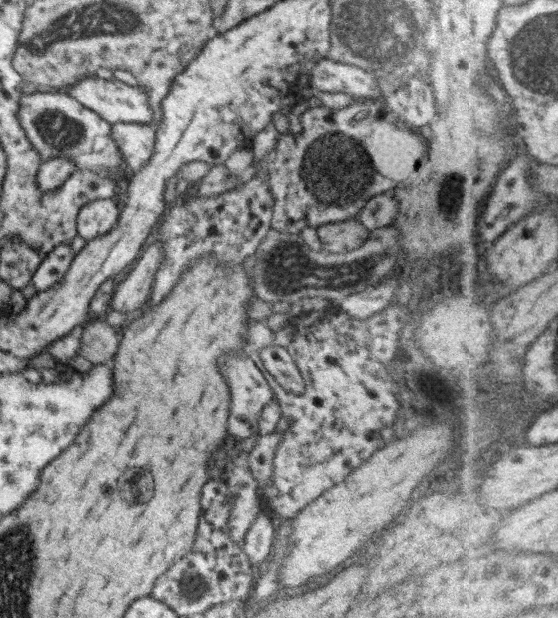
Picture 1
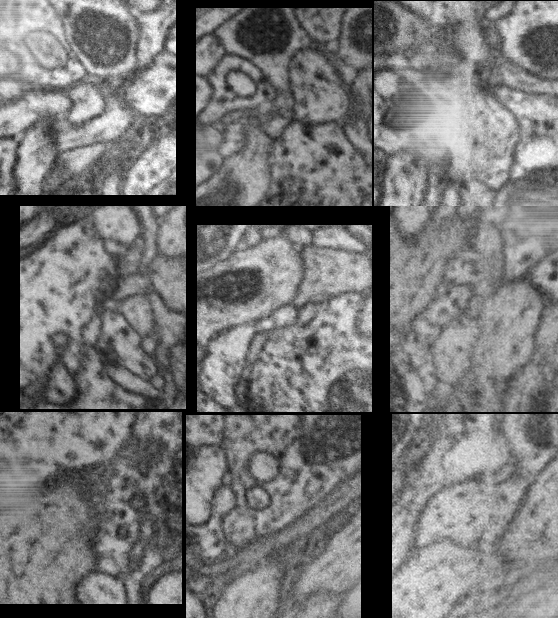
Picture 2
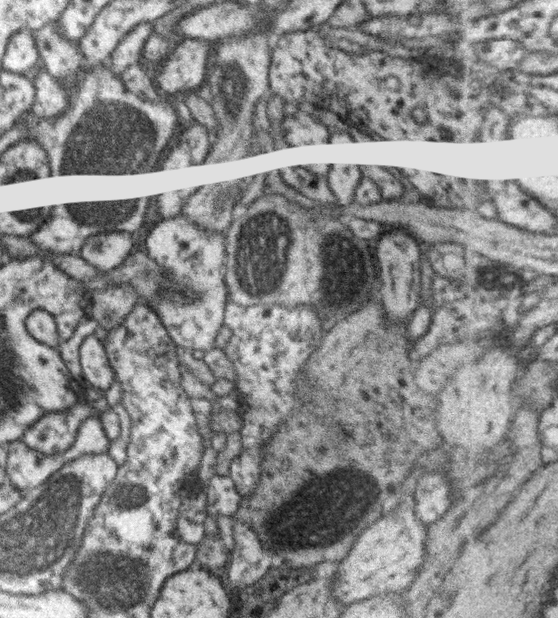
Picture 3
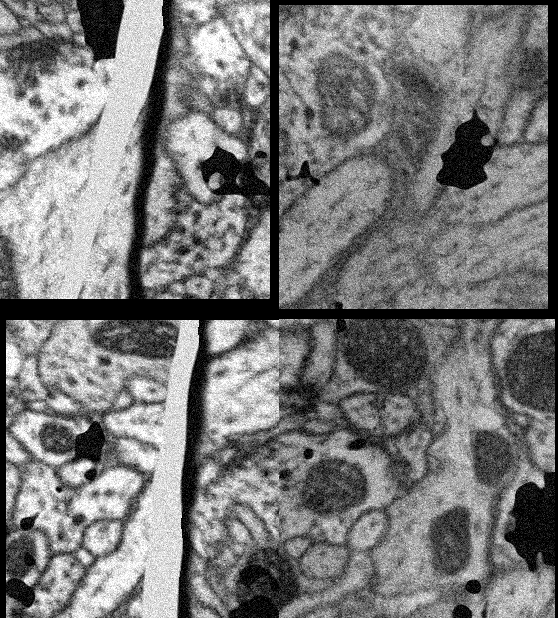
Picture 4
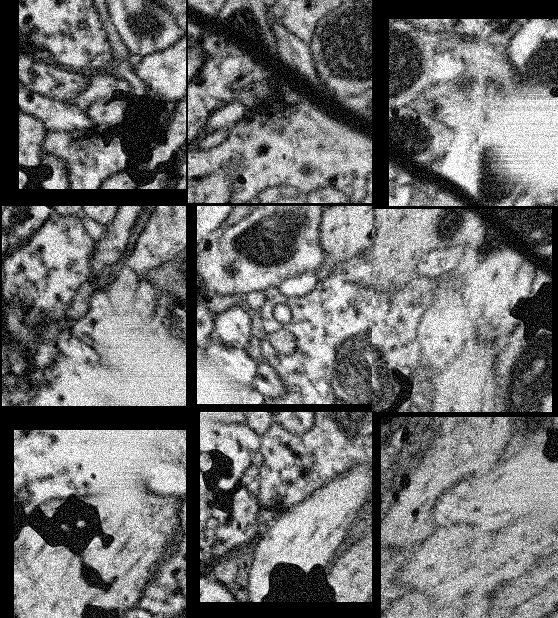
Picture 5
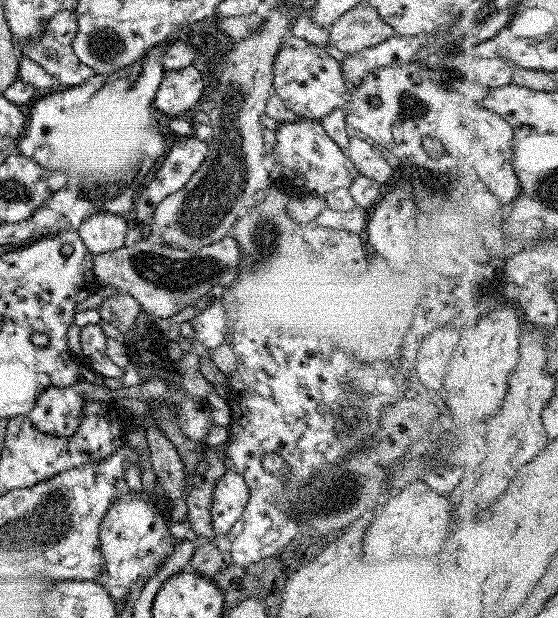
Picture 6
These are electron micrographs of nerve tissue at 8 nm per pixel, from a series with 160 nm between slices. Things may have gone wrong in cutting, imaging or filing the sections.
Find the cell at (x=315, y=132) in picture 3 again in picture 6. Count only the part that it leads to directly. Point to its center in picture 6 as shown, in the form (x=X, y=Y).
(x=311, y=163)

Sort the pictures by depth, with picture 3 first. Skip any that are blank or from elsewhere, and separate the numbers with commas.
3, 6, 2, 5, 4, 1

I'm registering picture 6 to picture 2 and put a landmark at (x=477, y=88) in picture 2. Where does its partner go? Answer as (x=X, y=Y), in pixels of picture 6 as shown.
(x=476, y=88)

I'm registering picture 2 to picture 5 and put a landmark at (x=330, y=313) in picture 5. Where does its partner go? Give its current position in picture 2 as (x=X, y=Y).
(x=323, y=350)

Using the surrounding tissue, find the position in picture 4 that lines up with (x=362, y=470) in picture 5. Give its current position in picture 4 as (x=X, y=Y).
(x=337, y=192)

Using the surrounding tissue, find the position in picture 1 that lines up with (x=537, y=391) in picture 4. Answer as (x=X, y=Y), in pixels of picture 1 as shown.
(x=539, y=71)

